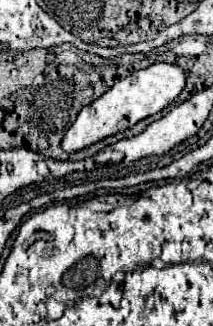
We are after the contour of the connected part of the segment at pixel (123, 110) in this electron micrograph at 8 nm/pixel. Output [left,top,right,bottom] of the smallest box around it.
[61,63,185,153]

